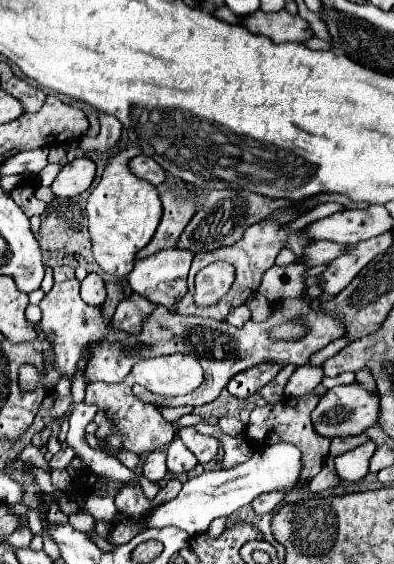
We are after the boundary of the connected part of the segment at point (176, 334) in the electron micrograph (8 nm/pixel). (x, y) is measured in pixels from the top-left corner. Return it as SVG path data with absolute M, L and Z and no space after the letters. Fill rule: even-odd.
M66 280L62 284L54 284L54 288L46 294L46 298L40 302L42 308L42 332L46 336L50 336L54 340L54 352L56 352L56 362L48 364L46 362L46 372L44 376L32 368L30 364L20 368L20 386L24 390L32 390L36 388L40 382L48 388L54 390L54 386L58 384L58 380L68 374L68 378L72 380L74 370L76 370L76 362L82 356L82 350L86 344L92 344L90 348L90 360L84 372L86 382L108 382L108 384L118 384L122 382L132 366L144 358L156 358L162 354L174 354L174 352L182 352L182 354L190 354L194 356L200 366L204 368L204 382L190 394L186 396L176 396L176 398L168 398L168 396L156 396L152 392L148 392L146 388L140 388L140 384L134 386L134 396L154 404L158 408L166 408L166 406L202 406L208 404L212 400L218 398L218 394L222 392L222 388L226 388L228 380L232 376L236 376L238 372L244 372L256 364L278 364L278 366L304 366L310 362L310 356L320 352L324 346L328 346L330 342L342 338L346 334L344 322L336 320L334 316L322 314L314 308L310 308L310 304L302 302L302 300L280 300L272 306L272 316L264 322L254 322L250 320L248 324L244 324L242 328L230 326L226 322L218 322L214 318L198 318L198 316L180 316L180 314L172 314L166 308L156 308L146 320L144 320L144 330L140 336L130 336L126 332L114 332L112 326L104 326L102 322L102 310L88 306L82 298L80 298L80 282L74 280ZM294 318L304 318L304 322L308 324L310 332L308 336L304 336L302 340L296 342L272 342L268 338L270 328L274 328L276 324L282 324L286 320L294 320Z

